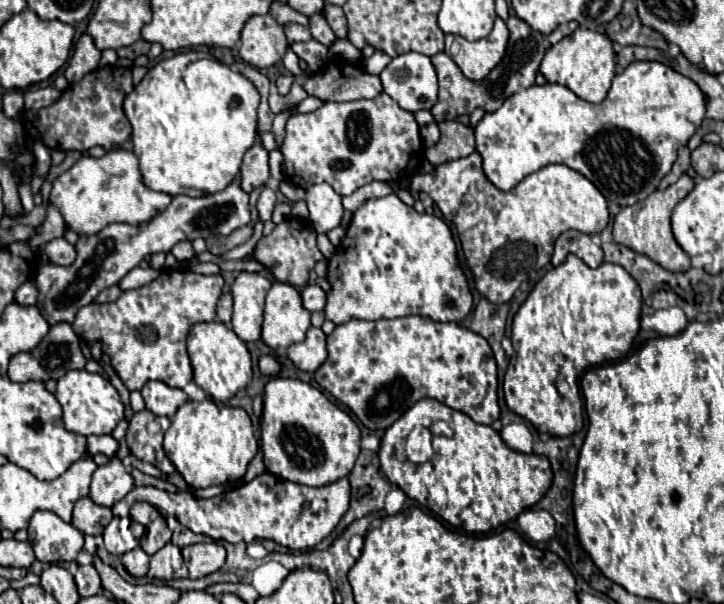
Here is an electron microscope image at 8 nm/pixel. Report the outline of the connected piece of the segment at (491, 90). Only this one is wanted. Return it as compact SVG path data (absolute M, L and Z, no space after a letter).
M509 17L507 19L507 29L509 29L507 51L505 51L501 63L495 67L495 71L491 71L481 83L475 83L475 81L467 79L461 73L461 69L457 67L457 63L447 53L437 53L437 55L431 57L431 63L433 63L437 79L439 79L437 105L431 107L431 115L433 115L433 119L437 123L449 121L449 119L457 119L461 115L469 115L477 107L481 107L485 113L493 113L493 111L497 111L503 105L503 101L507 97L511 97L513 93L517 93L521 89L527 89L527 87L531 87L535 83L535 75L537 75L539 63L541 63L541 59L545 55L543 35L537 33L535 29L531 29L519 17Z

